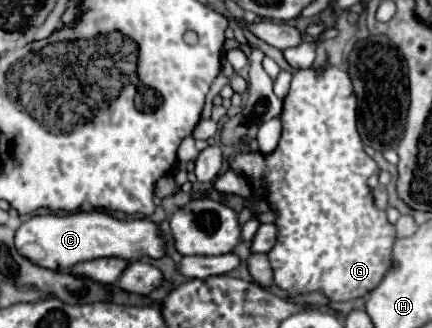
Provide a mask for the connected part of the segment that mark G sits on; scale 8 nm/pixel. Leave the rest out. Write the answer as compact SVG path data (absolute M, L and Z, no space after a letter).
M328 65L322 73L316 67L296 71L282 109L282 135L276 149L268 155L260 151L236 153L230 159L230 169L240 173L252 187L252 193L262 193L276 213L276 245L268 253L274 271L274 285L288 295L302 295L320 291L328 301L350 301L364 297L392 267L392 245L396 229L388 221L386 211L374 205L368 187L370 175L378 169L376 161L364 151L358 133L358 101L352 89L352 79L346 69Z

